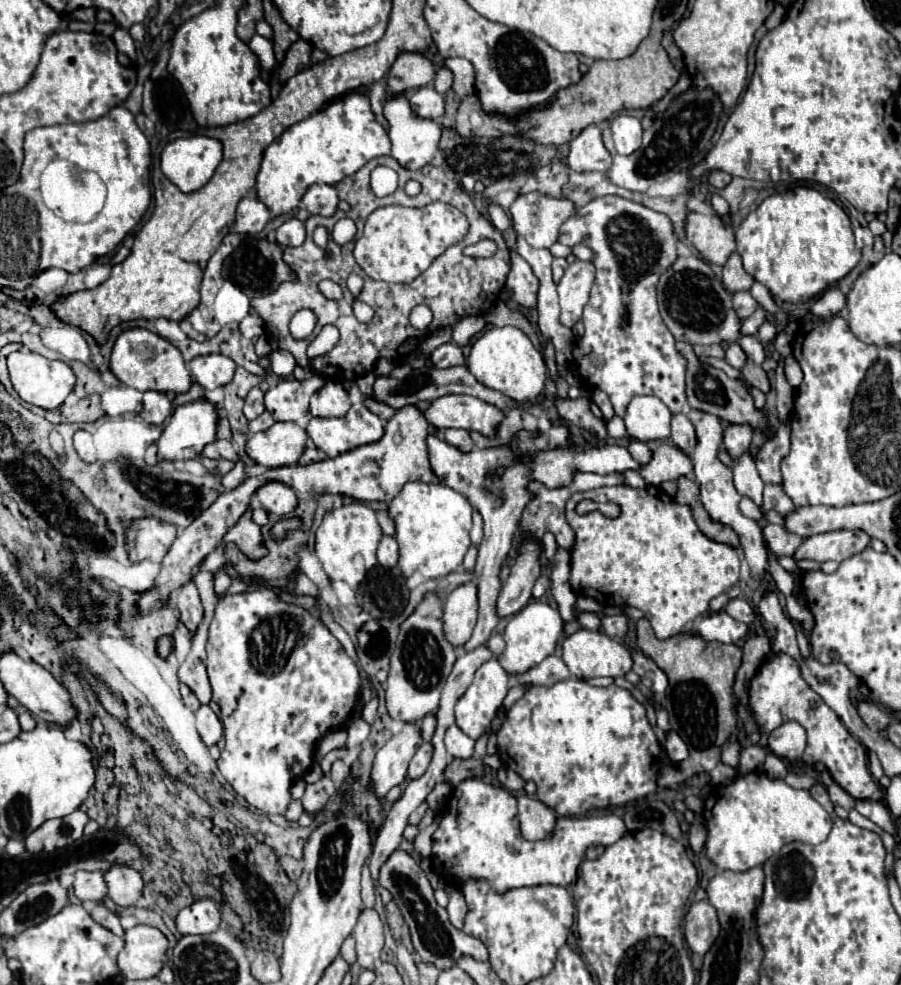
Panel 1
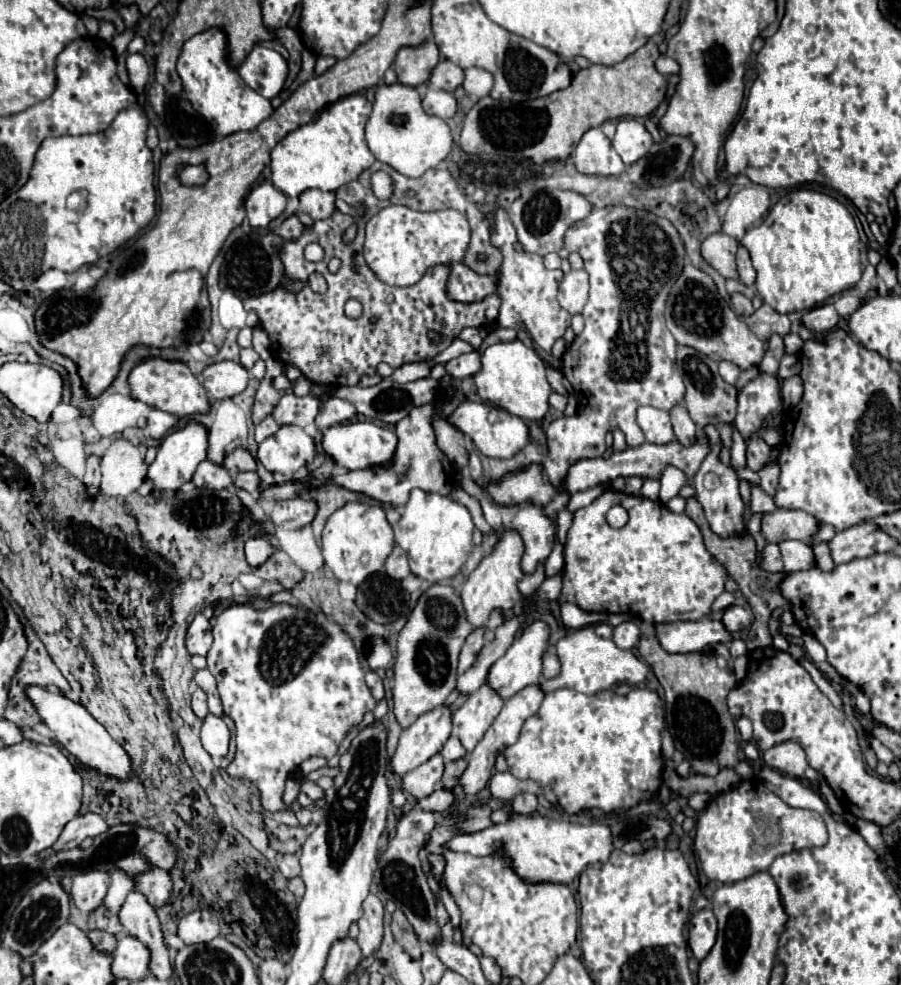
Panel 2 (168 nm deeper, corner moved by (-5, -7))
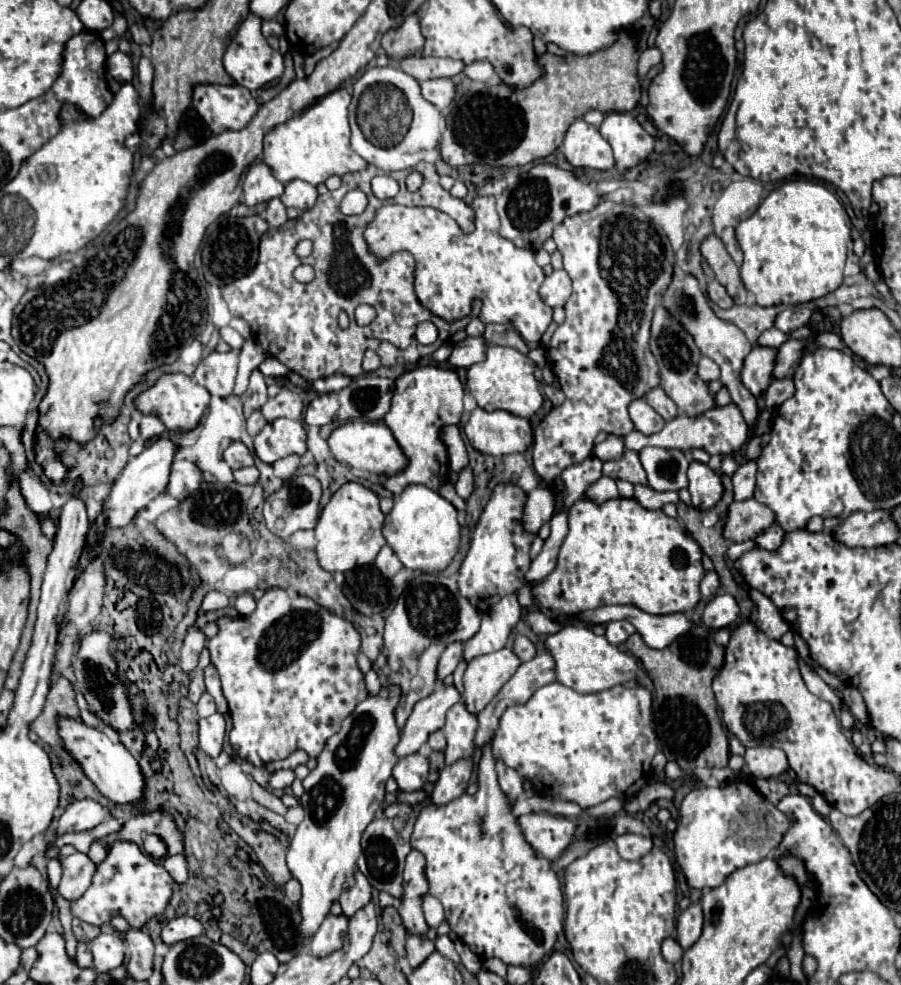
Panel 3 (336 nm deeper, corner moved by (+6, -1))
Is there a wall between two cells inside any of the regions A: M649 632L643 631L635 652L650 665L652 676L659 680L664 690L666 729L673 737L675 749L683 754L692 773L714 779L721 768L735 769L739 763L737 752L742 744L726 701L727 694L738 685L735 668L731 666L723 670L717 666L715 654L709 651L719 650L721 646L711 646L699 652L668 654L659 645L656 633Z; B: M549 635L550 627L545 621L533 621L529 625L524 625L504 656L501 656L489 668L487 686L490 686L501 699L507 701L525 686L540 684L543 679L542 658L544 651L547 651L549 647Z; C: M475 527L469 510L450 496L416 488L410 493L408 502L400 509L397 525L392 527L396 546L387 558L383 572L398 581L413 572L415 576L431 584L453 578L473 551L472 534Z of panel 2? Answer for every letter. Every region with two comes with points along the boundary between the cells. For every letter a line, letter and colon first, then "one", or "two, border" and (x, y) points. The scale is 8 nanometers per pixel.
A: one
B: one
C: two, border (396, 546), (405, 553), (411, 571)

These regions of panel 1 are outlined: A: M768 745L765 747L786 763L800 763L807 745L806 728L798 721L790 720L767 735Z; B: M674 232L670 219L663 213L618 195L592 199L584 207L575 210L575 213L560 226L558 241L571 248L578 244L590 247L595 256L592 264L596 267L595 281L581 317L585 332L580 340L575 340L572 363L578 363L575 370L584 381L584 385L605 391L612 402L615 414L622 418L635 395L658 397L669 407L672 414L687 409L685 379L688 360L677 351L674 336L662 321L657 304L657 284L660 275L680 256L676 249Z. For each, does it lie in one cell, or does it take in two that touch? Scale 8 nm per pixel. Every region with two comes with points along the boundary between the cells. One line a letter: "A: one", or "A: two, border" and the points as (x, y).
A: one
B: one

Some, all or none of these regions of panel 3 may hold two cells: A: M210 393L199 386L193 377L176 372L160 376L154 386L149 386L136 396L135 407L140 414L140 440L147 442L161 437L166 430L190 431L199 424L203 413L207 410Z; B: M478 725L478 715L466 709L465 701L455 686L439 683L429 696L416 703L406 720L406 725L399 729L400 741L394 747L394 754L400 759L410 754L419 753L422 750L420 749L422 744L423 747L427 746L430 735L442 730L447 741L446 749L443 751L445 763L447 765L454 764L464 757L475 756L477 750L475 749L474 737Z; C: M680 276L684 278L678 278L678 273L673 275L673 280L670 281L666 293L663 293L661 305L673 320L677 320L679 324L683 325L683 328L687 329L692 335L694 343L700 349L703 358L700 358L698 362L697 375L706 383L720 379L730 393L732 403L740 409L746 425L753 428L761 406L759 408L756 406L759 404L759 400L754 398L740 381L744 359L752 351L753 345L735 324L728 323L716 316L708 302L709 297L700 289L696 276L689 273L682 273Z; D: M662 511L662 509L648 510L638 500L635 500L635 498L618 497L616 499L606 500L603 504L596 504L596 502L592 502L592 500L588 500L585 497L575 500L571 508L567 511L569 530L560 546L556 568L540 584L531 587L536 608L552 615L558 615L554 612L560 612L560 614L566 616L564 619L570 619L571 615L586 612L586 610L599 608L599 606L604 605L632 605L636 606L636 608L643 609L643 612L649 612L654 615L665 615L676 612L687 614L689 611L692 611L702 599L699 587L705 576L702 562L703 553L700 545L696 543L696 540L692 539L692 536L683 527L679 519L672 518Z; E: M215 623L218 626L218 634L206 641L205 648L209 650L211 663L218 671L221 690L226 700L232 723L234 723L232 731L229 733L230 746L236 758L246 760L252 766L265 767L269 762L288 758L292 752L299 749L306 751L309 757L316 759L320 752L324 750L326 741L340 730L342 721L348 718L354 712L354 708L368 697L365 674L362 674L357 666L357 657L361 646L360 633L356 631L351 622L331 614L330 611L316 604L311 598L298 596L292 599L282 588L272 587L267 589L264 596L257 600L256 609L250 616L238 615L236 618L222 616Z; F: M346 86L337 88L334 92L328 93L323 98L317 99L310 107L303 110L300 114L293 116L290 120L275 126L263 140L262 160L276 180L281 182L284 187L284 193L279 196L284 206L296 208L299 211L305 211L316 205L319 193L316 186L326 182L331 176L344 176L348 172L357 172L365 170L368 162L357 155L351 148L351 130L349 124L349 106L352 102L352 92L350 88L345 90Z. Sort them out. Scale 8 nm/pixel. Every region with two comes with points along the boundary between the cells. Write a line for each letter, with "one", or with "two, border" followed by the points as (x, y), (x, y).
A: two, border (140, 415), (143, 413), (153, 413), (167, 429)
B: two, border (461, 697), (444, 714), (444, 723), (441, 729)
C: two, border (703, 357), (707, 356), (719, 367), (720, 378)
D: one
E: one
F: two, border (285, 185), (292, 179), (297, 178), (303, 179), (315, 187)

